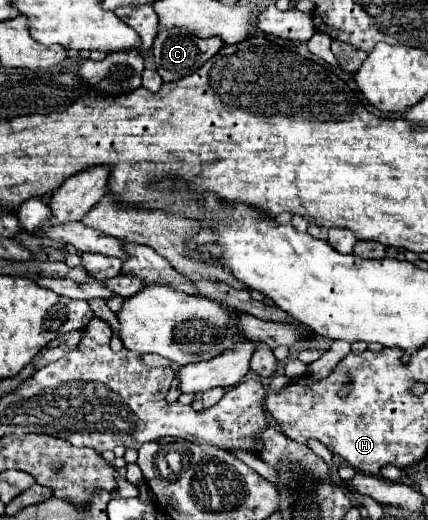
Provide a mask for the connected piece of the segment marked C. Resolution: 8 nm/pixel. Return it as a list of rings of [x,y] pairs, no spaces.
[[[166,29],[158,33],[152,45],[156,69],[164,81],[178,81],[194,73],[224,43],[218,37],[200,39],[186,29]]]

